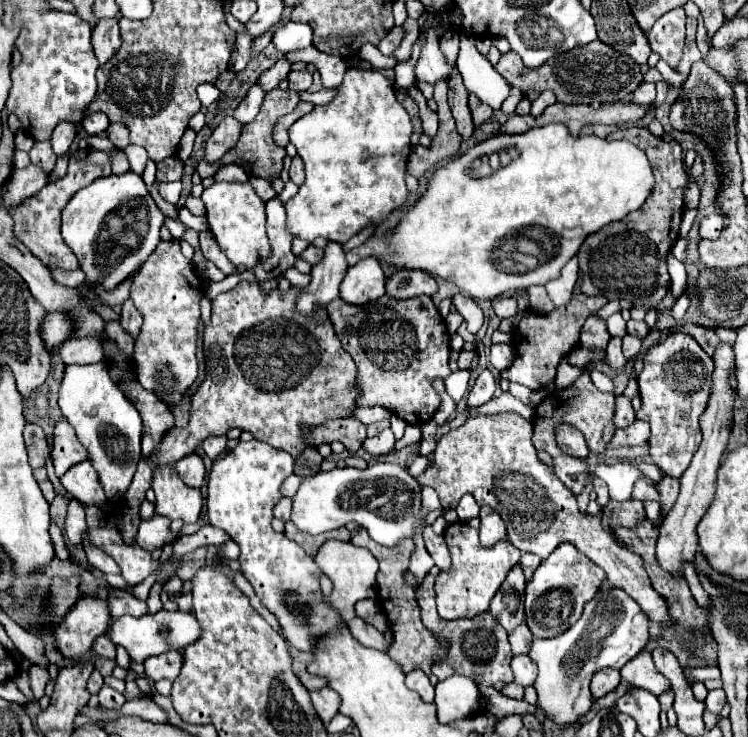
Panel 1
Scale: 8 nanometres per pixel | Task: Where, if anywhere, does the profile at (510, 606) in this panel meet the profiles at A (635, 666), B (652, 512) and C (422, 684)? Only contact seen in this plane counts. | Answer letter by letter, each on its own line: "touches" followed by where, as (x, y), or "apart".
A: apart
B: apart
C: apart

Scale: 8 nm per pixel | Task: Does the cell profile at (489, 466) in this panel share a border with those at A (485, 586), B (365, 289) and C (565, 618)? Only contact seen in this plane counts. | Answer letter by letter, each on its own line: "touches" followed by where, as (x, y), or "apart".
A: touches (514, 546)
B: apart
C: touches (582, 554)

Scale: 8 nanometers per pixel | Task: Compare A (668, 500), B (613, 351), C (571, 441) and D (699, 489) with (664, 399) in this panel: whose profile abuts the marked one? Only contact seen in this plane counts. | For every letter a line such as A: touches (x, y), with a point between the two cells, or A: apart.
A: touches (671, 477)
B: apart
C: apart
D: touches (701, 417)

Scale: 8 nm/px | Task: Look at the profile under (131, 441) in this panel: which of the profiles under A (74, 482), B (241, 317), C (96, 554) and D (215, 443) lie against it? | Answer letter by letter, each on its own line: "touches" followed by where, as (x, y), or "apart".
A: touches (98, 480)
B: touches (131, 480)
C: apart
D: apart

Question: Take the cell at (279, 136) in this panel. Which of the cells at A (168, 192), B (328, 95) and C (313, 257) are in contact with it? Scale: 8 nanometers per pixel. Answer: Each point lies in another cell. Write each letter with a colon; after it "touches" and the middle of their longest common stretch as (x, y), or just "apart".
A: apart
B: touches (309, 102)
C: apart

